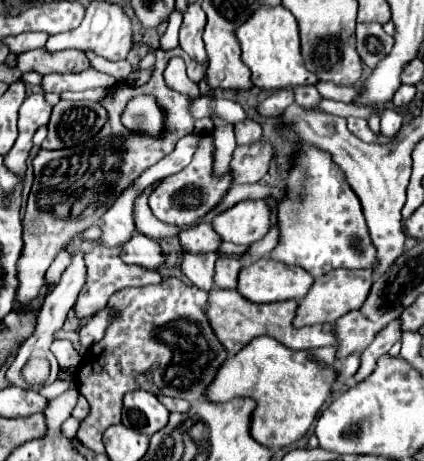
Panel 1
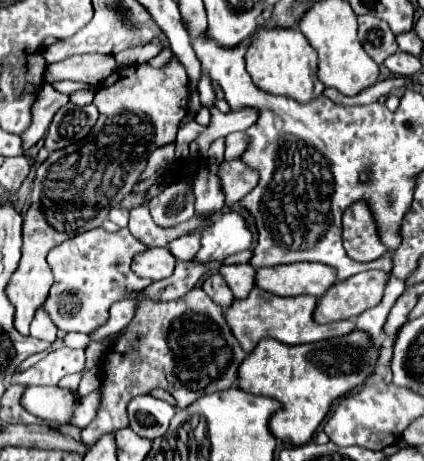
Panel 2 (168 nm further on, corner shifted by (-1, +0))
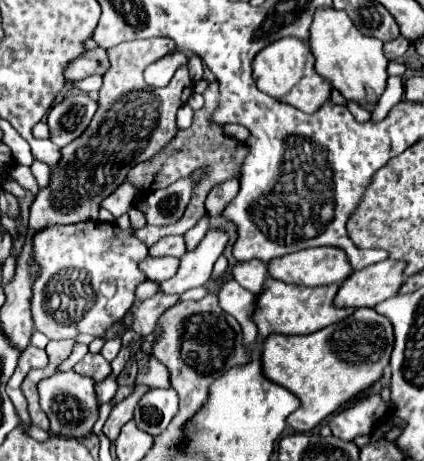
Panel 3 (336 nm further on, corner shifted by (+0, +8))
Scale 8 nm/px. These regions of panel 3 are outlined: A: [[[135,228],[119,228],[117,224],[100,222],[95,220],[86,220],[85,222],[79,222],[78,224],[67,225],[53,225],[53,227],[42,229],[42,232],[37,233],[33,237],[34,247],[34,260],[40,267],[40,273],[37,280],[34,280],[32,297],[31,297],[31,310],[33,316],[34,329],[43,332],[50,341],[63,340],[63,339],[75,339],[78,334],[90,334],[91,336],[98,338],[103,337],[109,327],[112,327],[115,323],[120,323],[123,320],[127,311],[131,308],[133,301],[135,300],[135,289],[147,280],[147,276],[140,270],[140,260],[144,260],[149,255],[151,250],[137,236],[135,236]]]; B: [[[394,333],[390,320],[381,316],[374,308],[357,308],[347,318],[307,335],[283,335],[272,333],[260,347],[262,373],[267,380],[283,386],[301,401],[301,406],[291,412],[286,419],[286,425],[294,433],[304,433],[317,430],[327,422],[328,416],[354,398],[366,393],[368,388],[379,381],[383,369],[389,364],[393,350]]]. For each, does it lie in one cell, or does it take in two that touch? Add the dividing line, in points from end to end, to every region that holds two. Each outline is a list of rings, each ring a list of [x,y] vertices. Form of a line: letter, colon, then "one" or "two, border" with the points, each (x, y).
A: one
B: one

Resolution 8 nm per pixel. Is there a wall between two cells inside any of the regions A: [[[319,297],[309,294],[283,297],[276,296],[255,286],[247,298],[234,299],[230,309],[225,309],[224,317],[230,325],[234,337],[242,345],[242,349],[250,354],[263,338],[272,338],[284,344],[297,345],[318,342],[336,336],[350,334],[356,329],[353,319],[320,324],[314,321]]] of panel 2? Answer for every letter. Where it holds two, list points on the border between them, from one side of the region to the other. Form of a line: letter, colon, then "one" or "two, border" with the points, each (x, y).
A: one

